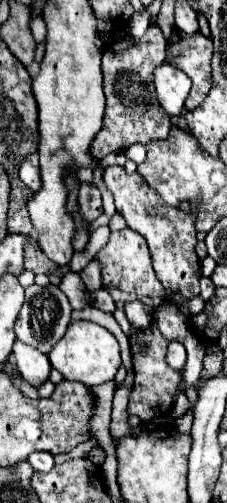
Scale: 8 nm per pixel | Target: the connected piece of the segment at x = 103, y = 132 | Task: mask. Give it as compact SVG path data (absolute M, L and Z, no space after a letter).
M150 26L138 40L128 36L124 40L114 40L104 48L102 72L104 72L104 92L106 92L106 114L104 126L94 136L90 144L90 154L98 160L110 152L122 152L132 144L146 144L150 140L166 138L170 132L170 116L158 104L156 90L152 84L152 72L166 58L166 40L160 28Z

